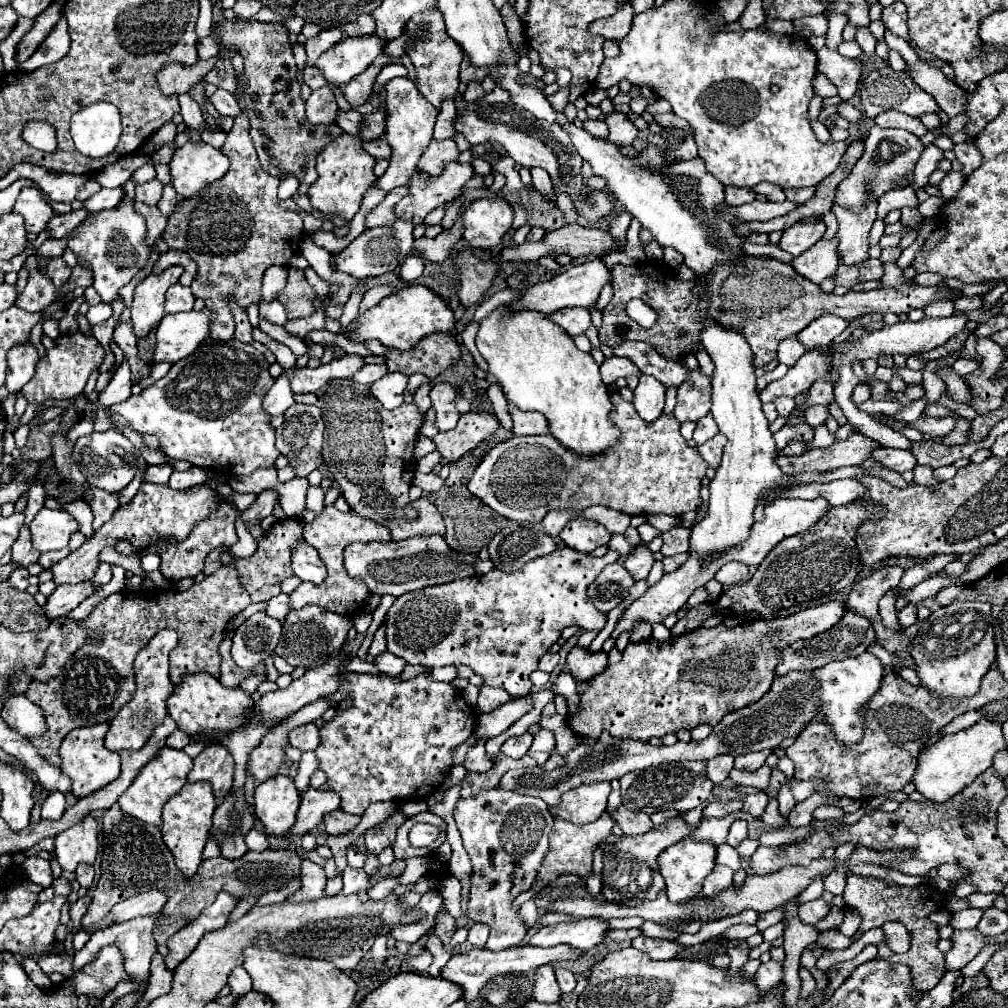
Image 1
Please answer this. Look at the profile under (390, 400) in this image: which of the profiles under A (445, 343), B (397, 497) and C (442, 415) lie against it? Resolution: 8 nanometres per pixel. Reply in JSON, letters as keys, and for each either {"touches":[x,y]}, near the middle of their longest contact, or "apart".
{"A":{"touches":[399,373]},"B":{"touches":[381,402]},"C":"apart"}

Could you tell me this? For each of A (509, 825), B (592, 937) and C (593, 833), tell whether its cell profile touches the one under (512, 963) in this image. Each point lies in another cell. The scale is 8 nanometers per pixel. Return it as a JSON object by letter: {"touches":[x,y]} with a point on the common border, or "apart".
{"A":{"touches":[502,949]},"B":{"touches":[552,945]},"C":"apart"}

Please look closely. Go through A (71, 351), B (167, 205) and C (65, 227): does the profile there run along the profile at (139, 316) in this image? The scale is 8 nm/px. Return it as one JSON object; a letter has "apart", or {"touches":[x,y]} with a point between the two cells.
{"A":"apart","B":"apart","C":"apart"}

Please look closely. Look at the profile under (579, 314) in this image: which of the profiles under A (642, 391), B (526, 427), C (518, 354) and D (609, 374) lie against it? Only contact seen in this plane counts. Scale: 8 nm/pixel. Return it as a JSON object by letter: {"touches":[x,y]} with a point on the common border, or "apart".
{"A":"apart","B":"apart","C":{"touches":[560,326]},"D":"apart"}

